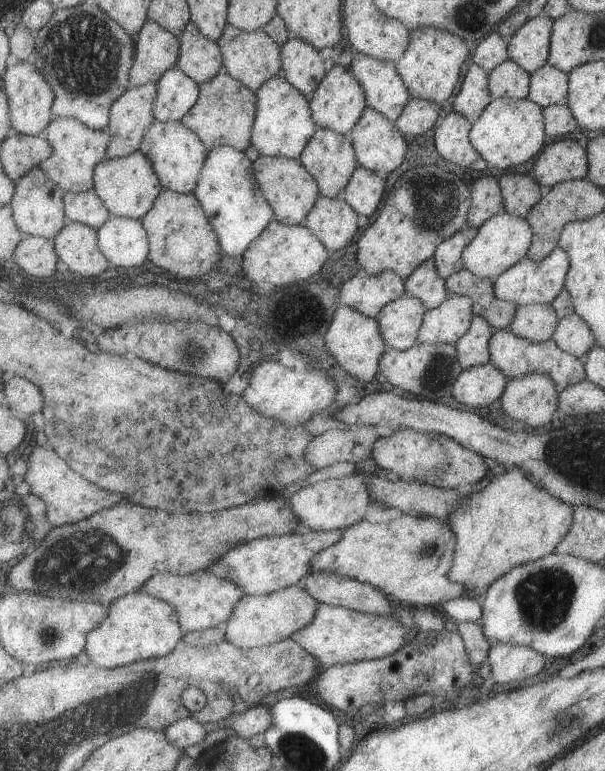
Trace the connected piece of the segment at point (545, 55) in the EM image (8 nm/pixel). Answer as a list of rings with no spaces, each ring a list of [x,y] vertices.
[[[544,12],[507,39],[510,59],[530,75],[548,63],[555,21]]]

